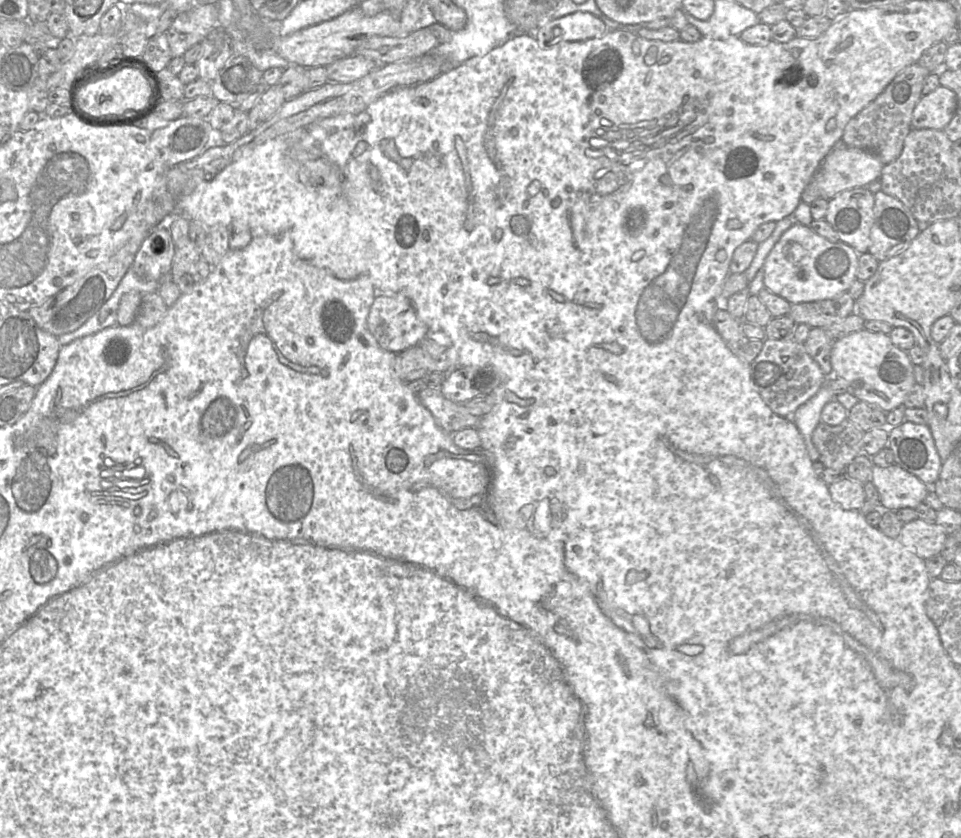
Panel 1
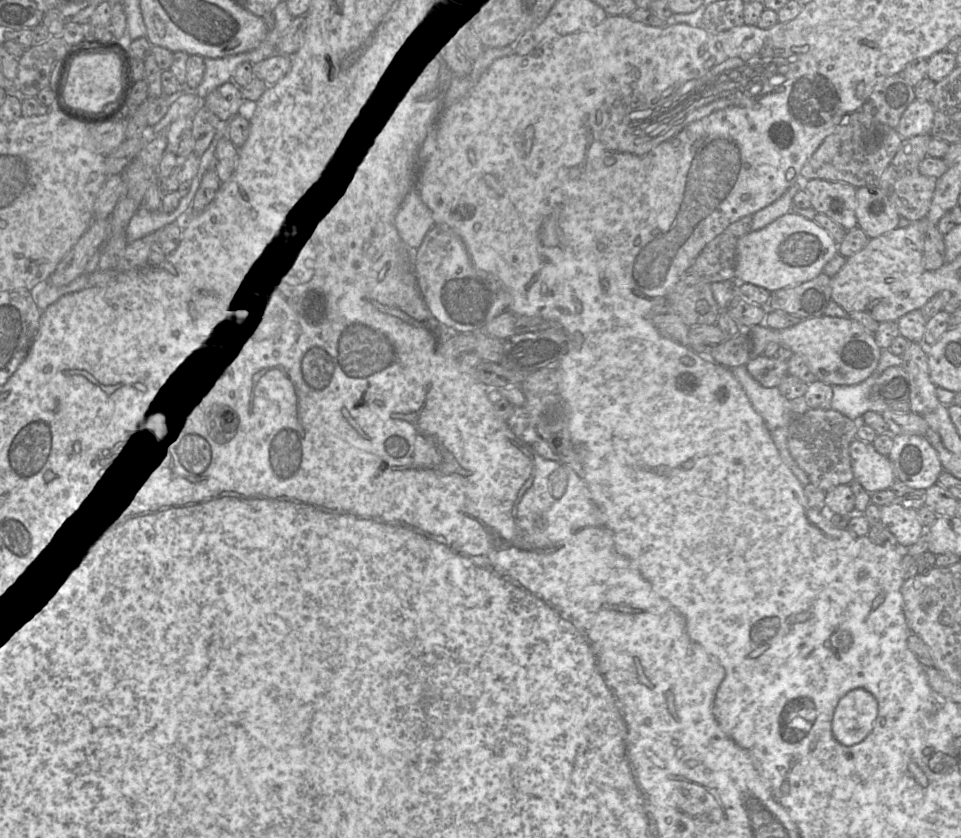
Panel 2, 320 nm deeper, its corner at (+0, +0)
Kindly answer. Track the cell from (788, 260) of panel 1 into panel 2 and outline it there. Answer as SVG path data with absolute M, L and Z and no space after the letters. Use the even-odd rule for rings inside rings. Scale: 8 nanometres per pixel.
M787 213L760 230L738 238L735 279L751 283L770 292L793 287L817 277L838 253L838 244L814 220Z

